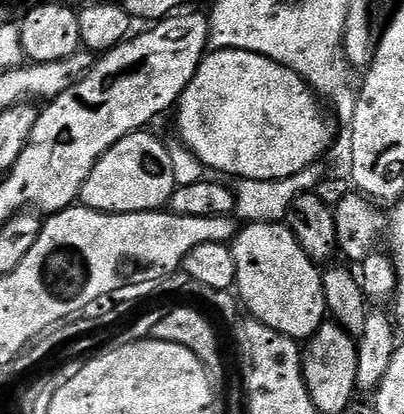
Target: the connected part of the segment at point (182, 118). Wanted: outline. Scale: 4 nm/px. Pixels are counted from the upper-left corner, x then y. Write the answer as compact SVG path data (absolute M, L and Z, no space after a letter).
M216 49L207 52L201 63L198 65L196 75L192 83L183 91L182 98L178 100L176 114L178 113L178 133L183 145L191 149L200 159L207 170L218 173L227 173L233 179L243 181L275 181L276 179L288 179L288 175L296 175L296 171L304 171L304 167L319 164L323 160L322 156L330 149L330 144L334 141L334 129L330 126L330 121L326 118L326 113L322 110L323 102L319 100L313 89L307 85L299 73L293 73L288 67L268 59L264 55L256 55L252 51L240 51L239 49Z

